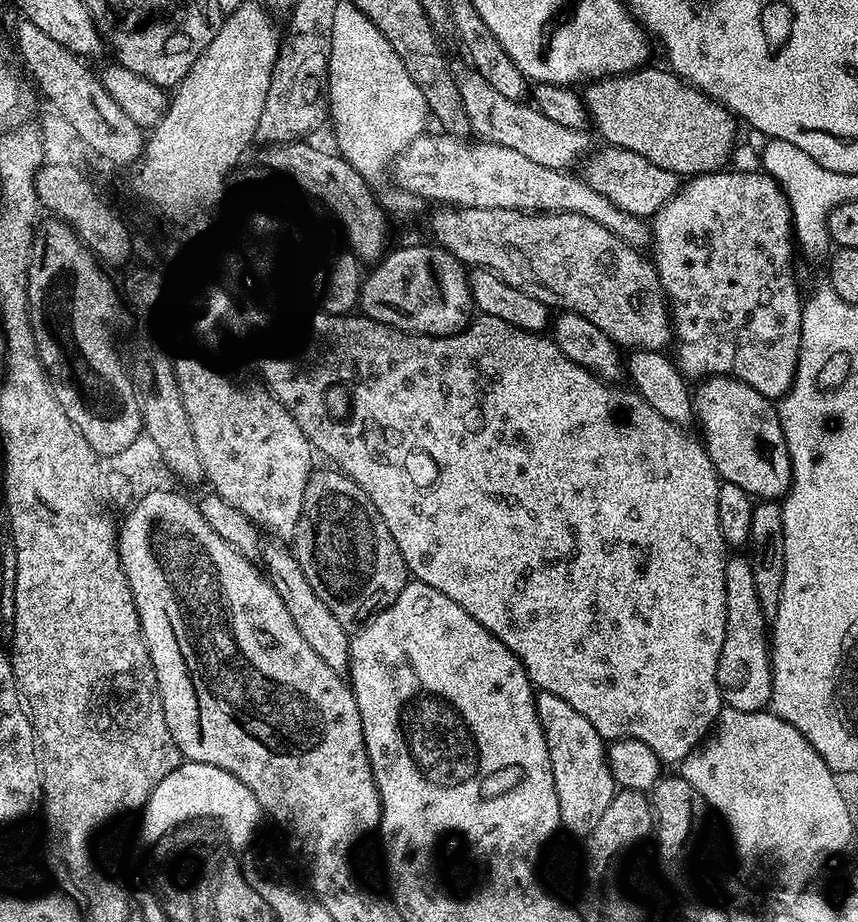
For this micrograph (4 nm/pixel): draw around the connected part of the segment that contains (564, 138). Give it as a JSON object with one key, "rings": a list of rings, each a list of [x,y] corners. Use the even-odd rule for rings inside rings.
{"rings":[[[464,64],[452,68],[452,77],[458,86],[458,94],[462,94],[462,106],[466,106],[466,115],[470,118],[472,131],[481,141],[506,146],[506,150],[518,150],[518,154],[530,158],[530,162],[538,162],[538,166],[561,170],[571,169],[571,164],[579,165],[589,155],[587,131],[561,126],[559,122],[546,118],[546,114],[539,112],[531,103],[505,98],[504,95],[498,94],[498,90],[494,90],[494,86],[490,86],[490,82],[486,82],[486,78],[479,76],[475,68]]]}

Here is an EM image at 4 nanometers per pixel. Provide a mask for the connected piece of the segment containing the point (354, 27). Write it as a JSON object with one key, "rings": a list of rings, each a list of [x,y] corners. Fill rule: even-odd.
{"rings":[[[341,2],[334,11],[333,40],[330,46],[326,97],[331,123],[336,123],[335,151],[343,160],[350,162],[350,166],[354,166],[354,170],[358,170],[358,174],[362,174],[376,186],[383,182],[384,176],[386,180],[386,173],[391,169],[392,161],[410,146],[410,142],[414,142],[414,138],[424,135],[426,131],[424,123],[429,123],[430,120],[426,98],[422,98],[422,90],[418,90],[418,86],[414,86],[414,78],[410,78],[410,74],[406,74],[406,66],[402,66],[402,58],[398,58],[398,54],[394,54],[394,46],[390,46],[390,42],[386,42],[382,30],[378,30],[378,26],[374,26],[374,22],[370,22],[370,18],[366,18],[366,14],[362,14],[362,10],[358,10],[358,6],[354,6],[350,2]]]}

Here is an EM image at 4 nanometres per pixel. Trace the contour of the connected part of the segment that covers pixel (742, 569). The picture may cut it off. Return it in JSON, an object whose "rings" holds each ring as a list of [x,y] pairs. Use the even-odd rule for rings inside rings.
{"rings":[[[729,559],[724,566],[726,582],[726,638],[718,658],[720,699],[727,707],[743,712],[767,709],[772,702],[772,653],[770,621],[764,616],[754,590],[752,565],[747,559]]]}

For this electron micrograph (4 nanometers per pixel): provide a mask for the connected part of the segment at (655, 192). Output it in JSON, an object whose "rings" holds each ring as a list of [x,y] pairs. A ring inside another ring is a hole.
{"rings":[[[611,146],[600,152],[589,155],[583,165],[582,179],[598,194],[610,198],[618,210],[626,210],[628,216],[651,218],[656,211],[670,198],[674,198],[682,187],[681,177],[670,170],[662,170],[662,166],[654,166],[642,158],[642,154],[634,154],[625,148],[613,148]]]}

